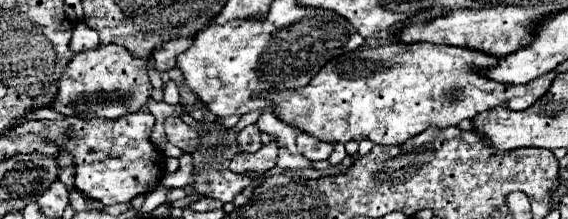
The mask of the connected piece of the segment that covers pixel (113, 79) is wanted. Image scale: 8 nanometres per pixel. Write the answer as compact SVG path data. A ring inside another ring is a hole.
M108 44L96 50L80 52L62 72L58 82L58 98L50 104L56 112L76 118L120 118L126 112L140 110L150 98L150 78L146 58L134 58L126 48Z

